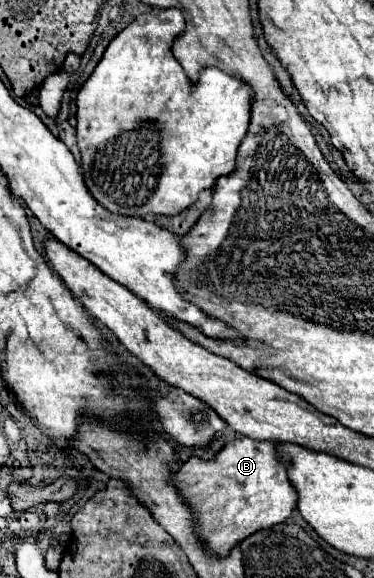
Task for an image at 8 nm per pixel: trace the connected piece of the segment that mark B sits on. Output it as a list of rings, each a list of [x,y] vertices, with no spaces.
[[[237,435],[233,441],[225,443],[219,449],[219,453],[215,453],[215,457],[211,459],[191,457],[187,463],[181,465],[173,481],[181,489],[189,505],[193,507],[207,549],[213,551],[213,555],[221,555],[221,557],[229,553],[229,549],[237,545],[243,537],[249,537],[259,529],[267,529],[271,525],[283,523],[297,507],[297,491],[287,477],[287,463],[279,457],[277,445],[271,441],[253,441],[243,435]]]

